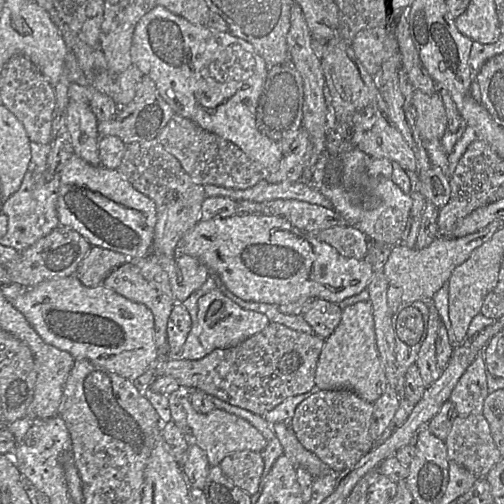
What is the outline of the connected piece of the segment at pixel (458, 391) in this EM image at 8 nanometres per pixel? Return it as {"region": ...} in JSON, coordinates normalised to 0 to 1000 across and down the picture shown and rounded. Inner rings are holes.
{"region":[[[948,704],[915,746],[893,786],[893,796],[913,825],[956,821],[960,796],[972,780],[966,766],[968,744],[960,712]]]}

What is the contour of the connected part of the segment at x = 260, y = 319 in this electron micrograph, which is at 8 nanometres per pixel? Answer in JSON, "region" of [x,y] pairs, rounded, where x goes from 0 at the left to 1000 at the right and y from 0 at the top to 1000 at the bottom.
{"region":[[[431,573],[399,587],[391,605],[391,633],[397,647],[395,675],[413,696],[468,687],[536,643],[524,623],[478,611]]]}

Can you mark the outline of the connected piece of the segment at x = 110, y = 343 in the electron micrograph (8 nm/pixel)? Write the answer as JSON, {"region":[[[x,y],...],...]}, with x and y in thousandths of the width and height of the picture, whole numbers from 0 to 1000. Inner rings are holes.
{"region":[[[149,546],[91,556],[67,569],[20,562],[6,569],[10,589],[69,651],[85,677],[133,696],[147,714],[173,714],[210,730],[250,752],[270,754],[294,736],[317,710],[317,692],[308,677],[306,629],[286,605],[234,583],[198,563],[175,569]]]}

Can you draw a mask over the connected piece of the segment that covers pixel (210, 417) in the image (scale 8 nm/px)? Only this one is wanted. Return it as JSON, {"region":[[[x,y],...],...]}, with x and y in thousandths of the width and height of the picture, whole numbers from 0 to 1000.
{"region":[[[359,784],[357,798],[371,819],[371,839],[379,851],[379,879],[407,895],[419,925],[435,925],[437,917],[466,897],[486,893],[520,897],[530,875],[522,861],[490,833],[438,812],[425,812],[411,821],[389,817],[379,804],[375,784]]]}

